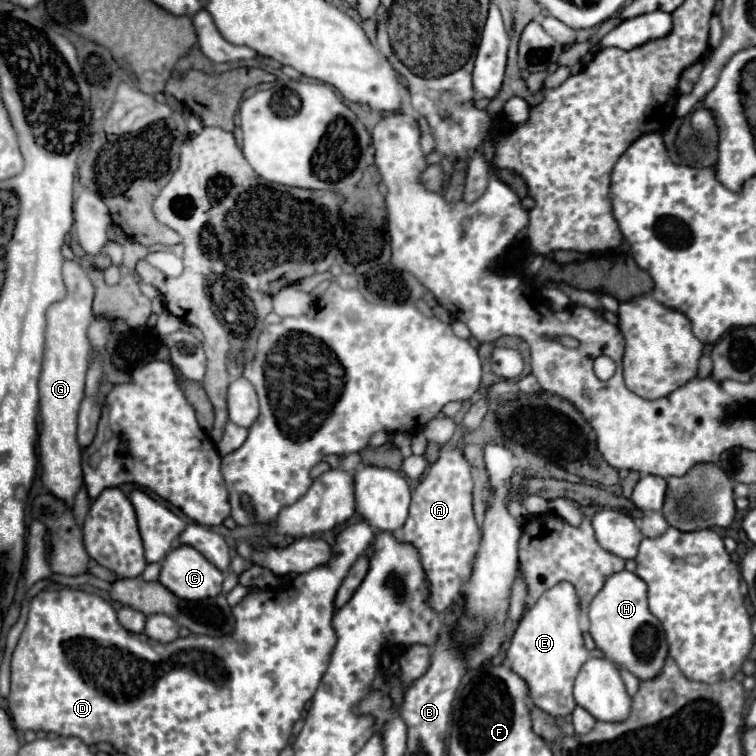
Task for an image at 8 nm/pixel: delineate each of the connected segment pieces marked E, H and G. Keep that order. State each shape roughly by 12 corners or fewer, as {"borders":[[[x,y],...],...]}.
{"borders":[[[556,583],[524,613],[506,651],[534,705],[576,707],[590,657],[574,585]],[[636,573],[608,577],[588,607],[590,635],[640,681],[668,647]],[[64,263],[40,375],[40,465],[50,495],[82,489],[78,411],[94,287]]]}

